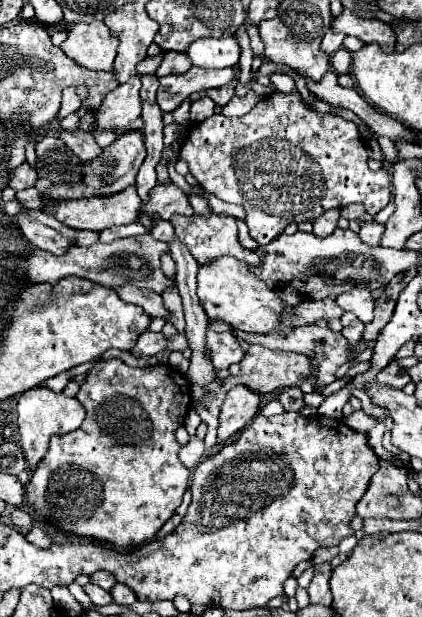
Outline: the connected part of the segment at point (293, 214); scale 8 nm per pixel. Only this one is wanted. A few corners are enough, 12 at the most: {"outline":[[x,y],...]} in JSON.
{"outline":[[275,91],[193,123],[179,159],[245,207],[289,223],[391,201],[359,127]]}

